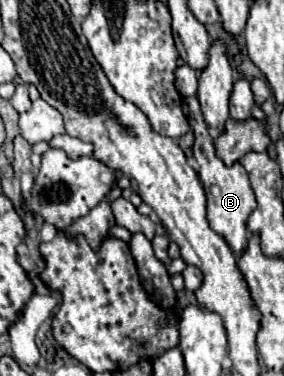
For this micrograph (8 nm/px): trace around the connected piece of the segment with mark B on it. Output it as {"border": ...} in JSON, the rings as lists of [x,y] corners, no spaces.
{"border":[[[186,97],[184,99],[184,113],[188,117],[188,123],[196,135],[196,141],[194,141],[194,157],[200,165],[198,169],[198,177],[204,185],[204,191],[206,191],[206,199],[208,199],[208,221],[210,221],[210,227],[220,233],[228,245],[240,255],[246,247],[246,241],[248,241],[248,229],[246,229],[246,223],[248,223],[248,215],[254,211],[256,207],[256,197],[254,197],[254,191],[250,187],[250,179],[248,179],[248,173],[244,171],[244,165],[242,163],[234,163],[232,167],[224,165],[224,161],[216,155],[216,147],[214,147],[214,137],[210,133],[210,127],[208,123],[204,123],[204,115],[200,111],[200,103],[196,97]]]}

